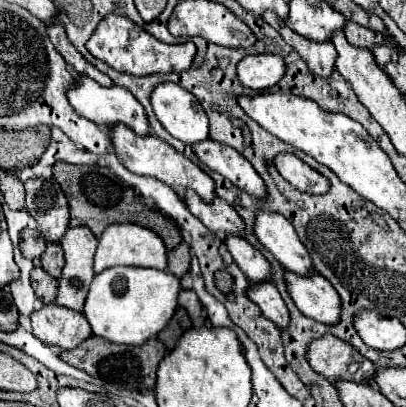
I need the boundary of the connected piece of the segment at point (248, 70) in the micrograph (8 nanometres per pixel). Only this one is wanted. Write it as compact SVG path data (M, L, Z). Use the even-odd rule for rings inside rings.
M270 53L248 55L238 63L236 73L244 87L268 89L280 81L284 73L284 61L282 57L270 55Z

